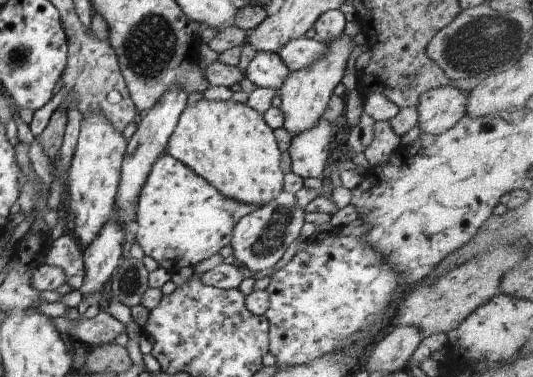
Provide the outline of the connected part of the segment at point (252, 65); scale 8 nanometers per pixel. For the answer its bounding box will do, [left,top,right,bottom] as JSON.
[245,52,289,90]

